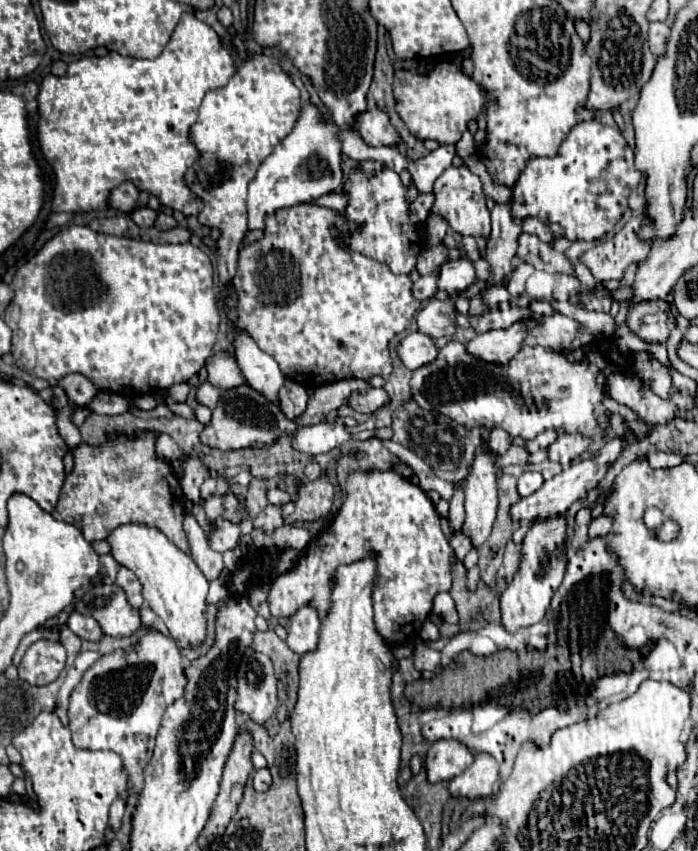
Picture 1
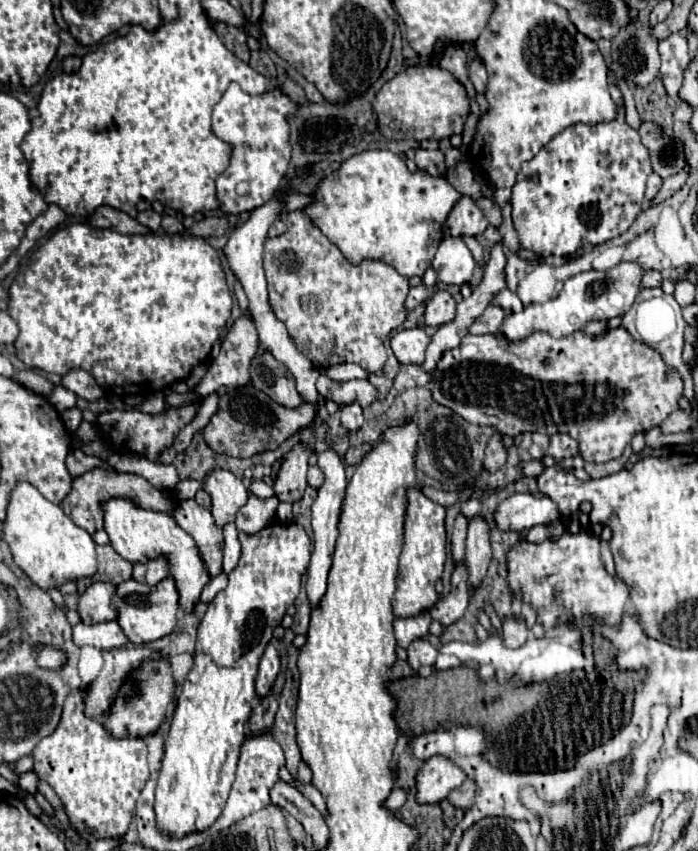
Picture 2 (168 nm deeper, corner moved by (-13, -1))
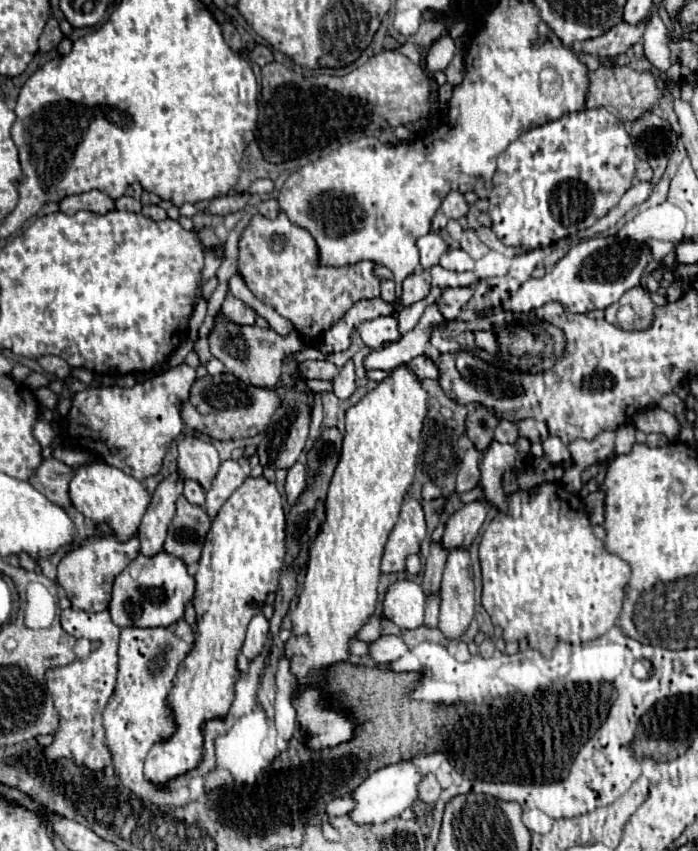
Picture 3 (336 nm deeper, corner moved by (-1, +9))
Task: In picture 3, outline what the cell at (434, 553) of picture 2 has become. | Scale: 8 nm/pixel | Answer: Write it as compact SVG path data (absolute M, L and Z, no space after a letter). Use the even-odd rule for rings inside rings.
M405 495L399 521L389 533L389 539L383 549L381 571L383 573L405 571L407 555L419 553L419 545L425 539L425 533L427 527L425 527L425 517L419 501L415 501L411 495Z

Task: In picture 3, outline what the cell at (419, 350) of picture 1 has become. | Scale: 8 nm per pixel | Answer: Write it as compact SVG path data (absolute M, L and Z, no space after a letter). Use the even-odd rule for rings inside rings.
M375 317L369 321L363 321L355 327L363 339L363 343L371 349L379 349L385 343L393 343L401 339L397 331L397 319L393 317Z

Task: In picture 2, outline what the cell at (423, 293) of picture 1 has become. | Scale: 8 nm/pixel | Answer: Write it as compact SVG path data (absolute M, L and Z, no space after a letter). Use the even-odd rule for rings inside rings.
M423 283L417 285L417 287L411 287L411 291L409 291L409 295L407 295L407 303L405 303L405 305L407 305L407 311L413 311L417 305L425 303L431 293L433 293L433 291L431 291L429 287L425 287Z

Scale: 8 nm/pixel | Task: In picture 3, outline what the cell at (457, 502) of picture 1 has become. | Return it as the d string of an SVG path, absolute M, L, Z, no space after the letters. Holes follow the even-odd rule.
M433 543L431 553L427 557L427 563L425 563L423 581L421 581L421 587L423 587L425 595L435 595L439 591L445 559L447 559L447 551L441 547L441 543Z

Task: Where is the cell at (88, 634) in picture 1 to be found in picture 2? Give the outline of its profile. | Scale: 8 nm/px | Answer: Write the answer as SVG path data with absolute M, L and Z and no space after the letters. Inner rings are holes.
M93 583L81 597L79 597L79 615L85 625L105 623L115 619L115 611L111 609L111 595L113 587L107 583Z

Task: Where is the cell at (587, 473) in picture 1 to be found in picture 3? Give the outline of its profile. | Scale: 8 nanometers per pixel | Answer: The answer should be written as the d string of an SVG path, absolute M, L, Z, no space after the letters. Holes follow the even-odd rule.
M473 501L451 513L445 521L445 531L441 537L443 549L467 549L475 539L483 519L487 515L487 505L483 501Z

